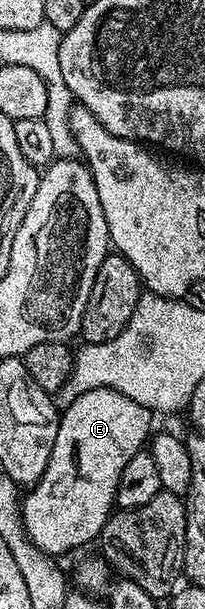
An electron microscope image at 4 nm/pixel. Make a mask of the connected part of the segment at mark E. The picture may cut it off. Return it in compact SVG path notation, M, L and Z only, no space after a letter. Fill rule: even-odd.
M93 388L84 394L76 394L66 405L67 407L62 407L59 416L57 440L53 440L53 456L49 456L49 468L45 468L41 480L21 498L23 531L30 538L32 546L52 556L67 554L78 546L89 545L90 542L92 545L98 539L103 525L113 513L115 493L119 487L121 472L125 472L125 464L129 464L135 453L144 449L152 433L152 411L116 390Z

